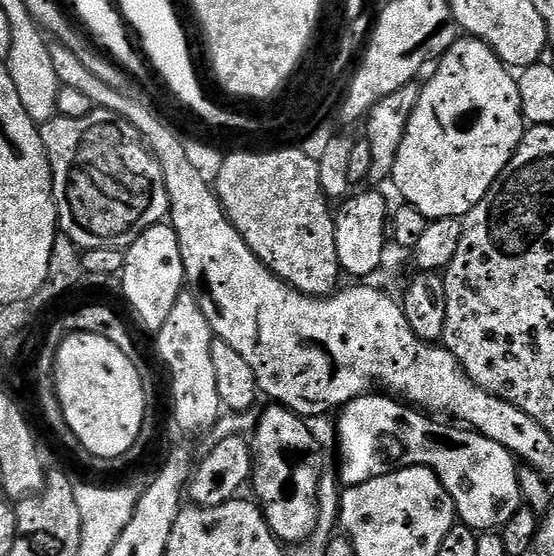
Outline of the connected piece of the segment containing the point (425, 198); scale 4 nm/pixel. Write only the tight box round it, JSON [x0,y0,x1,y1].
[390,37,526,221]

